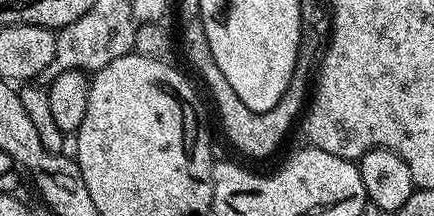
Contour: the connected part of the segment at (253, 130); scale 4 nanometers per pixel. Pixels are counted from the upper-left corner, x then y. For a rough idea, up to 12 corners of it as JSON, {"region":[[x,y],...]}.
{"region":[[201,18],[182,31],[190,63],[214,94],[226,139],[262,159],[308,103],[312,67],[299,62],[284,97],[253,111],[232,93]]}

